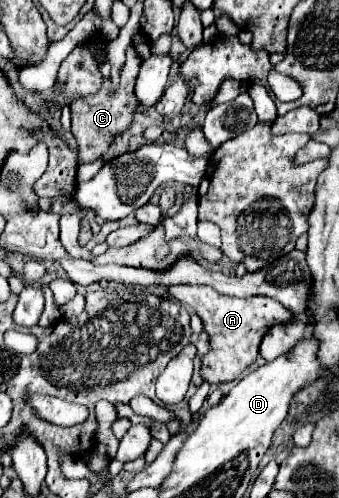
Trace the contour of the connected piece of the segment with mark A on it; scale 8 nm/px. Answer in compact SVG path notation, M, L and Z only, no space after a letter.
M173 286L173 298L187 302L195 308L203 322L203 330L211 338L209 352L201 358L201 378L209 384L223 384L235 380L247 366L251 366L259 356L259 344L269 328L275 324L287 324L295 320L283 304L267 296L235 298L213 290L211 286Z

